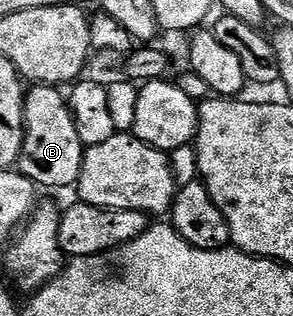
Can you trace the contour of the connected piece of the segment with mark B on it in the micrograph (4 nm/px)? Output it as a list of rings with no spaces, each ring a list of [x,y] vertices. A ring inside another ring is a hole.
[[[36,85],[24,100],[24,153],[20,157],[20,174],[44,187],[71,188],[80,180],[86,150],[78,137],[69,100],[59,86]]]

